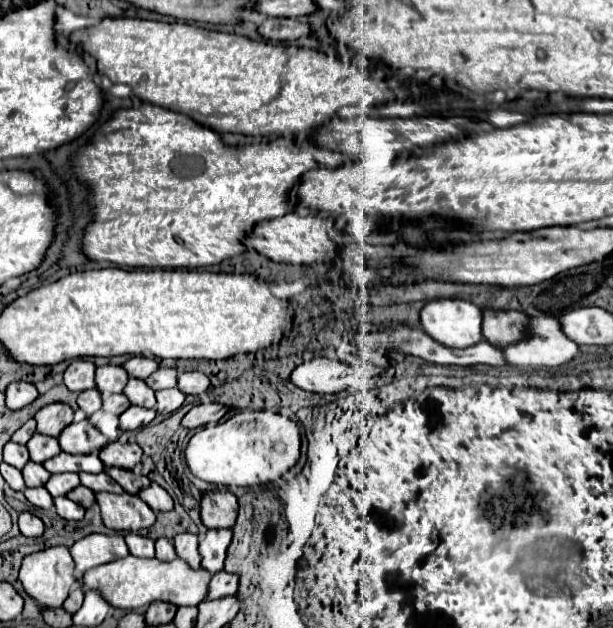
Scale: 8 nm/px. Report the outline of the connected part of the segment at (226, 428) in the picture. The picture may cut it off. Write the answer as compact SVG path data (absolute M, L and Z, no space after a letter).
M244 410L230 416L226 422L204 426L198 430L186 448L186 464L190 470L216 486L230 486L226 489L236 491L238 487L256 487L280 478L288 468L296 464L300 456L300 432L298 426L270 410Z

